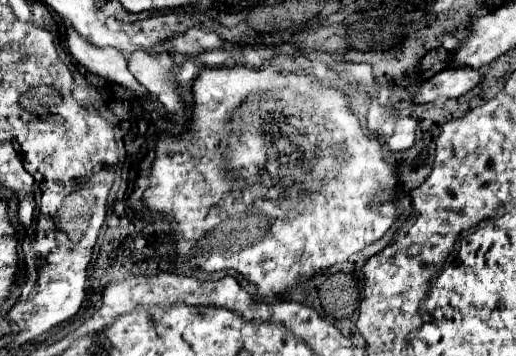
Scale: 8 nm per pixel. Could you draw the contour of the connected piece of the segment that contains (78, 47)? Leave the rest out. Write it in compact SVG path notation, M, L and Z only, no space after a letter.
M67 27L67 47L69 47L71 55L83 67L87 67L91 73L101 75L109 81L115 81L123 87L129 87L141 95L147 95L147 89L143 85L139 85L137 79L133 77L133 73L129 71L127 59L121 51L111 49L111 47L91 45L85 37L79 37L79 33L75 33L75 29L71 29L71 27Z

